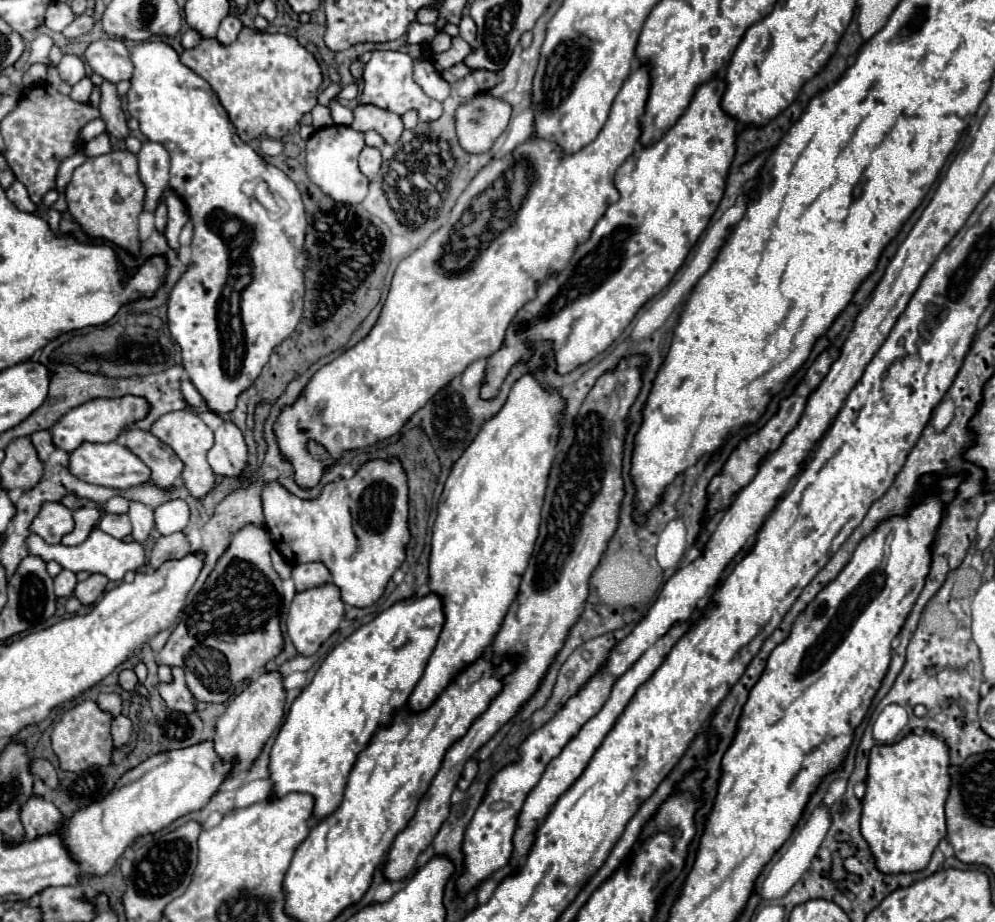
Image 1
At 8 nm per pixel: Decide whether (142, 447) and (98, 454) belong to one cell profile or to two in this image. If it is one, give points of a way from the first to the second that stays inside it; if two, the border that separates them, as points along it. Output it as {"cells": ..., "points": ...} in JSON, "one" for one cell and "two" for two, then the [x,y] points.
{"cells":"two","points":[[124,445],[151,470],[151,478],[148,483]]}

